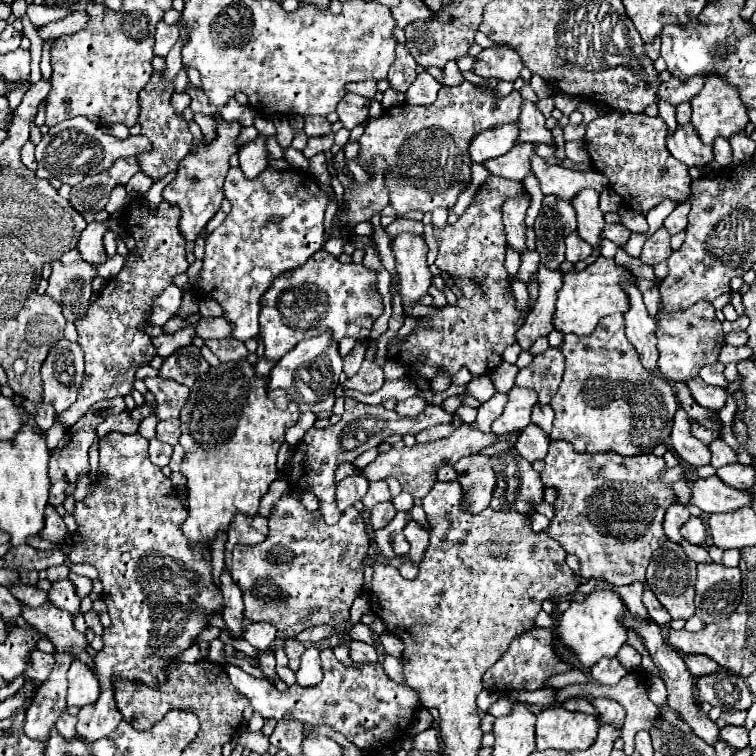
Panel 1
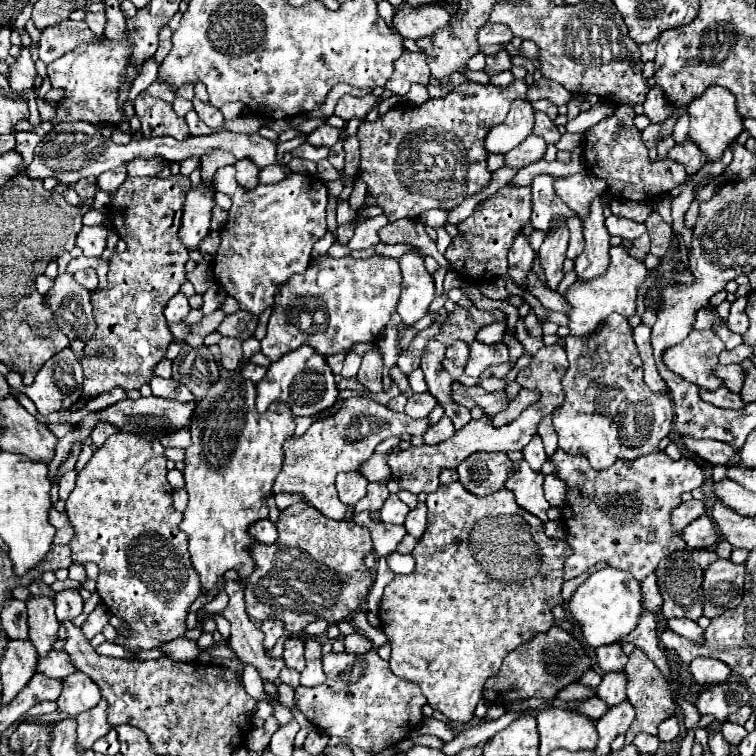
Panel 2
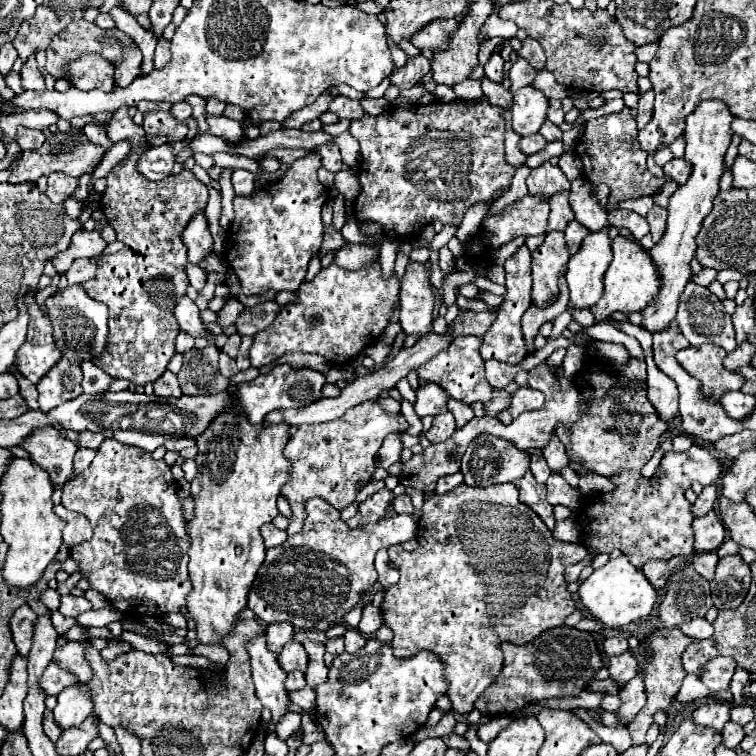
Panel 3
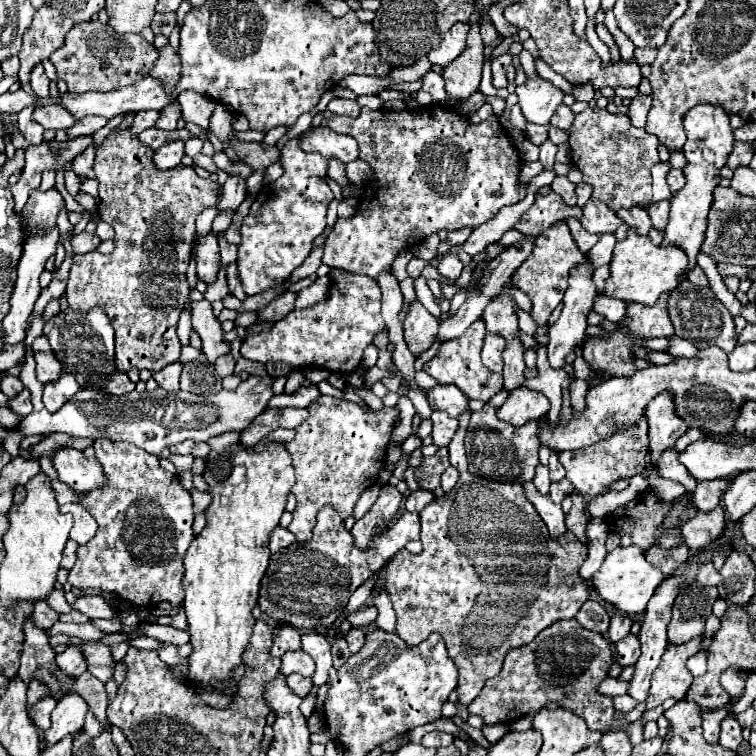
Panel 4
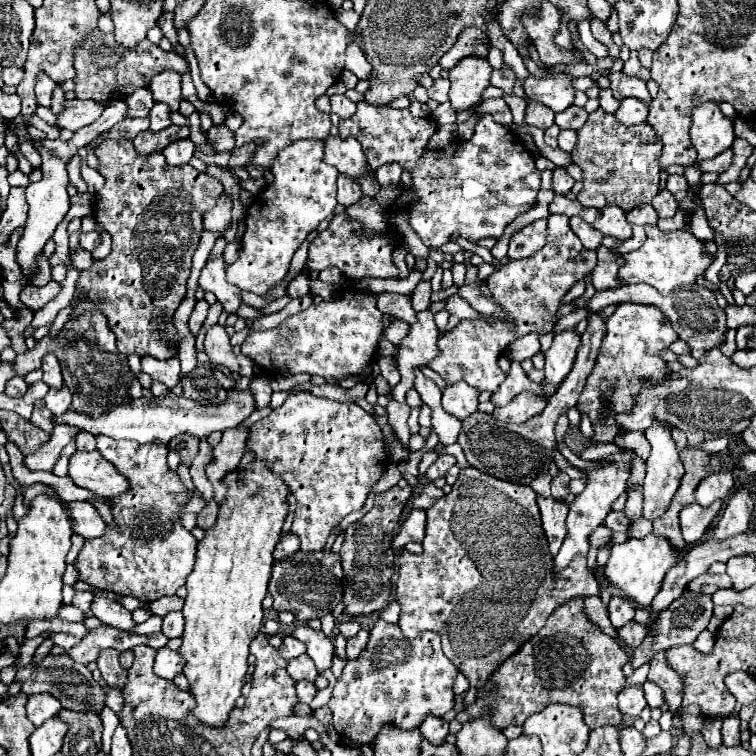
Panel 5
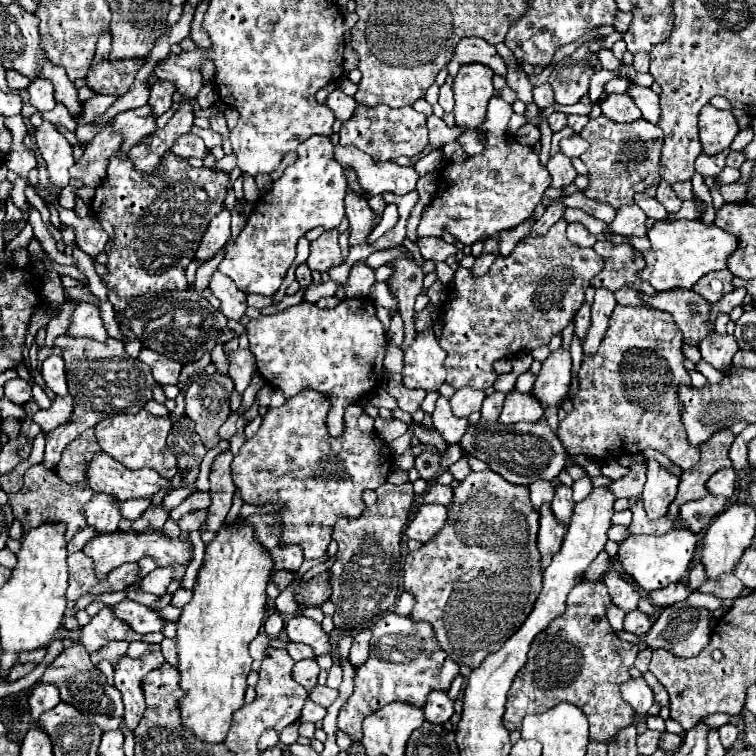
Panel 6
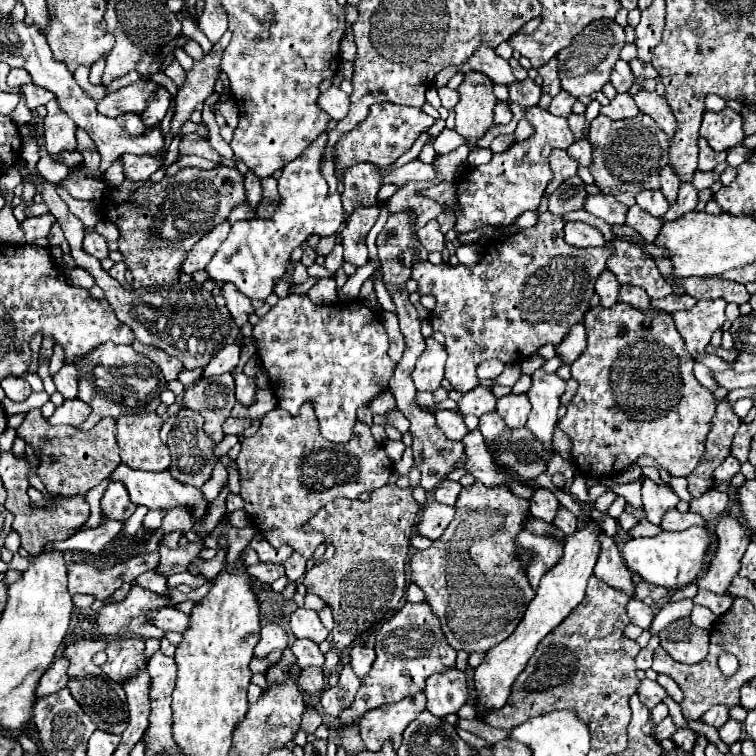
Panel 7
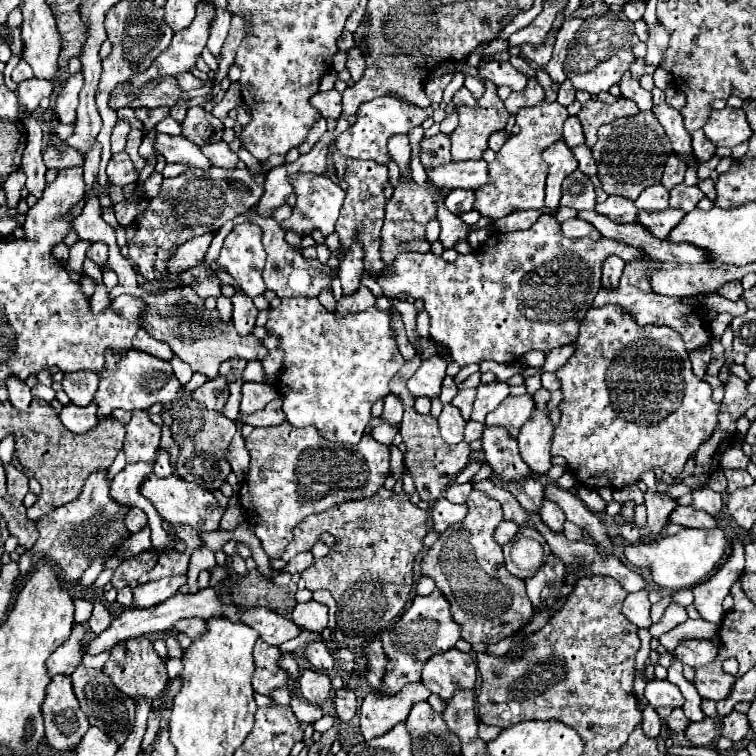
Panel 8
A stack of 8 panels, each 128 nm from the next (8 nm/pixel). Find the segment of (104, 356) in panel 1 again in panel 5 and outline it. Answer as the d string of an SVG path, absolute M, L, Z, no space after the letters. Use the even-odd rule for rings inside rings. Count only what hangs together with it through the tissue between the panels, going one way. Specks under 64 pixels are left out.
M106 140L94 150L94 154L100 160L98 172L106 180L104 188L96 194L94 218L106 232L110 232L114 244L112 252L104 260L94 260L88 270L80 272L76 280L74 304L78 302L78 294L82 292L86 300L96 304L96 308L108 316L108 322L116 334L118 350L122 354L148 354L158 360L168 360L176 356L176 348L168 340L166 330L162 330L162 326L154 320L172 320L176 308L186 296L186 280L190 276L192 256L204 232L202 216L208 208L212 208L212 204L216 204L218 196L224 192L222 182L194 170L190 164L168 166L160 152L142 156L136 152L132 140Z

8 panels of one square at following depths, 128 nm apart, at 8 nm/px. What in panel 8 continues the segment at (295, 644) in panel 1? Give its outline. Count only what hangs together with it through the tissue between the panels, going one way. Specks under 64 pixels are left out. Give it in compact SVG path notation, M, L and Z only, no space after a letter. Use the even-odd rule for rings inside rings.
M304 670L300 676L300 690L310 704L322 704L330 698L330 678L318 670Z

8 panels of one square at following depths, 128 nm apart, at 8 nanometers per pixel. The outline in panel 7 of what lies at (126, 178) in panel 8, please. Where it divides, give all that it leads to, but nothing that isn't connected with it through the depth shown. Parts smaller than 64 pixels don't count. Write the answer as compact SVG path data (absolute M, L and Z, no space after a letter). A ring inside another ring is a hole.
M166 152L162 158L154 158L154 156L148 156L148 158L136 158L136 154L128 154L128 156L122 156L124 160L124 176L130 178L130 180L150 180L150 176L164 166L164 160L166 160Z

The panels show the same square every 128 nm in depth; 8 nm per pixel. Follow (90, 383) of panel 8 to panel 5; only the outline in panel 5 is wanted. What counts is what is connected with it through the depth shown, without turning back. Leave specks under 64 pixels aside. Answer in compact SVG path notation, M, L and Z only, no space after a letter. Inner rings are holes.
M46 354L46 356L42 358L42 372L44 372L42 380L44 380L48 386L52 386L52 388L62 388L64 380L62 380L62 374L60 374L60 364L58 364L58 360L56 360L54 354Z

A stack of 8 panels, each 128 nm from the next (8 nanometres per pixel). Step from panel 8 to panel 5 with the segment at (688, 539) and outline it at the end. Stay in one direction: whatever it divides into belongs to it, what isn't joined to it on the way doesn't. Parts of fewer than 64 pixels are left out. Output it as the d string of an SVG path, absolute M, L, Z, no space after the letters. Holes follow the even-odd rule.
M652 534L640 538L640 540L628 540L624 544L612 546L610 558L604 566L604 578L622 590L622 596L636 602L640 608L648 608L652 602L652 596L660 590L660 580L664 580L664 574L676 560L680 558L682 552L676 552L676 548L668 548L666 540L660 540Z

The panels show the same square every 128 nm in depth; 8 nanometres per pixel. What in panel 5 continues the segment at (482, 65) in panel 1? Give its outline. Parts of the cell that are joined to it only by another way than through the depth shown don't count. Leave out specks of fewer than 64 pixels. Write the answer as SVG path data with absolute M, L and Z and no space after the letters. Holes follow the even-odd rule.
M506 64L500 70L494 70L492 76L490 76L490 84L500 88L500 90L504 90L504 94L512 94L514 82L516 82L516 74Z

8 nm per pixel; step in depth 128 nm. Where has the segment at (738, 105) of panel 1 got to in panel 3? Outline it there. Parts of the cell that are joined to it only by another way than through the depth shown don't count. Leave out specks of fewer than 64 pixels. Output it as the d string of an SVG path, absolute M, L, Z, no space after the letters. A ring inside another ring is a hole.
M704 100L696 106L696 110L686 116L686 158L692 164L692 174L686 184L682 184L670 198L668 206L668 226L662 240L650 250L650 258L656 264L658 272L664 272L664 286L658 296L648 304L644 314L644 328L650 332L658 332L666 328L674 316L680 302L680 294L690 280L690 260L696 252L696 234L700 232L700 224L704 216L712 210L712 200L718 194L718 182L724 172L724 154L732 142L732 124L734 116L722 100Z

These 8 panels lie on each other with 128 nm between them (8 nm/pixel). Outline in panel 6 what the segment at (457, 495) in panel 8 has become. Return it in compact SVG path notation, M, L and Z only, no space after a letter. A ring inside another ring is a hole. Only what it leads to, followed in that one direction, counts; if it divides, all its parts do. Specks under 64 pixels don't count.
M434 482L430 490L424 494L424 504L442 504L448 506L452 502L452 488Z

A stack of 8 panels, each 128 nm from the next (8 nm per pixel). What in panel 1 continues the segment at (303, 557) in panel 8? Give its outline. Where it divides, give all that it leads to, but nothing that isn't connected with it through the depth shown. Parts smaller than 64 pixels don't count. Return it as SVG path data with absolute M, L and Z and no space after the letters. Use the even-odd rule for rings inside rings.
M236 514L228 528L228 540L225 546L225 567L229 571L232 569L232 548L236 544L260 544L268 536L268 526L262 516L246 516L246 514Z

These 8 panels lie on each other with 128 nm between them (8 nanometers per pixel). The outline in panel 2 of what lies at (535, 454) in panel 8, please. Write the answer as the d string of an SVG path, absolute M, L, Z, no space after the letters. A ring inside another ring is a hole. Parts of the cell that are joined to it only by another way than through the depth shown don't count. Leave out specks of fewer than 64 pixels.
M592 200L588 216L582 218L584 228L584 240L586 248L576 258L576 274L582 280L590 280L594 276L600 276L608 268L608 250L610 250L610 234L604 228L604 214L600 200Z

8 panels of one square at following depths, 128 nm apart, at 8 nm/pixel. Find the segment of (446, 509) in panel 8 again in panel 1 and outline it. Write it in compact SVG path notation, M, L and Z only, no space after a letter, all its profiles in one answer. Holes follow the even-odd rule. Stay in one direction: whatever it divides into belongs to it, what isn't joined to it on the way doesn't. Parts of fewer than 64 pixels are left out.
M290 486L272 506L268 516L268 538L256 546L236 544L232 558L232 580L240 586L244 596L244 616L252 622L270 622L278 630L278 638L296 638L302 630L328 624L332 628L344 626L350 618L352 602L362 594L364 568L362 560L370 548L366 524L358 510L348 508L340 522L328 526L320 512L308 512L300 504L302 488Z

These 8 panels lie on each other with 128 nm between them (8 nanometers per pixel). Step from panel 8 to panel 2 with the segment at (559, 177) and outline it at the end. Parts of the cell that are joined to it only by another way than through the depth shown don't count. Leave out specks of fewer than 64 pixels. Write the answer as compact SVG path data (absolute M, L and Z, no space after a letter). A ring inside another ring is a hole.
M558 222L558 226L554 228L554 232L550 236L546 236L544 244L538 250L540 266L542 266L544 278L546 278L546 286L550 290L554 290L554 292L558 290L560 280L564 278L562 262L566 258L566 246L568 246L566 222Z

